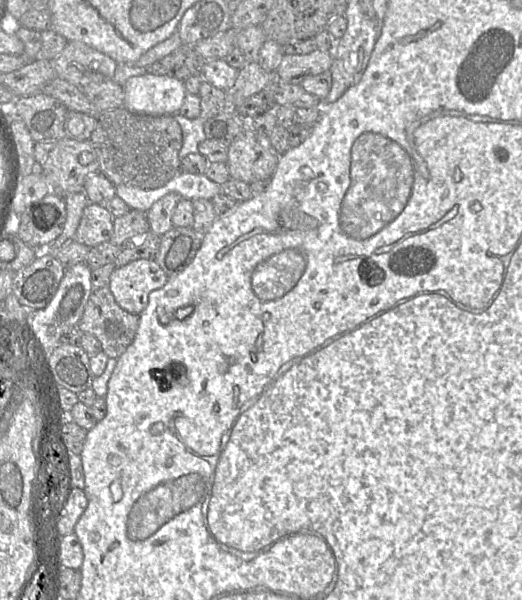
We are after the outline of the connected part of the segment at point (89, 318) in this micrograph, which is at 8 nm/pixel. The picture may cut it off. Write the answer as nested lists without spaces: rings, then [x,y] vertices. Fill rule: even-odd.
[[[105,286],[93,289],[77,327],[95,336],[108,358],[117,359],[133,341],[138,322],[139,315],[123,310]]]

